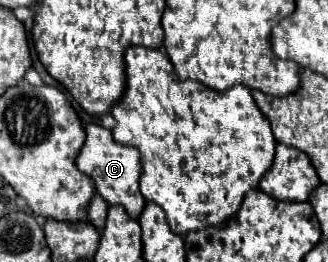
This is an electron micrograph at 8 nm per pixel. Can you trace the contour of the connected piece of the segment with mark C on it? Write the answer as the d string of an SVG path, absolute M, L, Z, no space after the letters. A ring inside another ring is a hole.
M90 123L86 125L86 141L80 149L80 157L76 159L76 167L94 181L98 195L102 195L108 205L124 205L130 217L136 217L136 219L140 217L140 213L144 211L146 199L140 193L142 165L140 165L140 153L134 147L124 147L116 143L112 137L112 131L104 129L102 125Z

